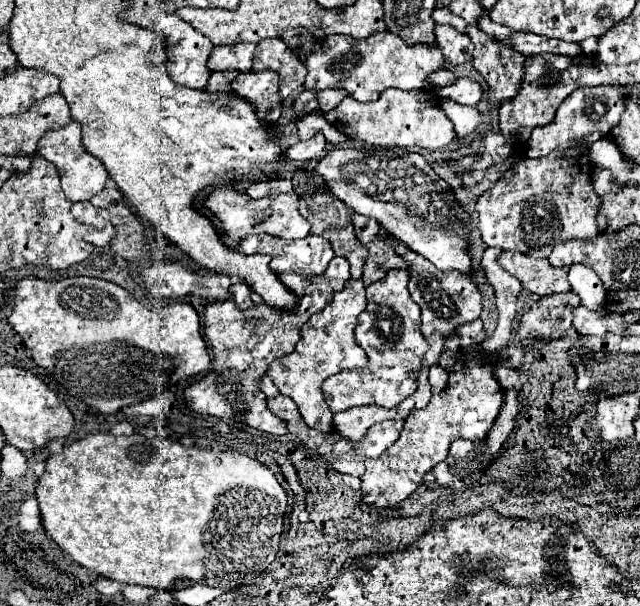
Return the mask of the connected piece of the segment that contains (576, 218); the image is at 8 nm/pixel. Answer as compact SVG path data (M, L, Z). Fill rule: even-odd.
M565 149L565 151L557 151L553 155L547 155L547 157L539 157L539 159L529 159L529 157L521 157L517 159L509 169L507 173L495 183L493 189L485 191L479 199L477 199L477 211L479 211L479 229L481 229L481 237L483 241L489 245L489 247L501 247L505 251L519 251L519 253L527 253L527 255L537 255L537 257L549 257L553 247L561 241L569 241L569 239L579 239L579 241L587 241L587 239L593 239L597 237L597 221L595 221L595 215L597 215L597 209L601 205L601 199L597 197L597 193L593 191L593 185L591 185L591 179L589 179L589 159L585 159L585 151L587 149Z

